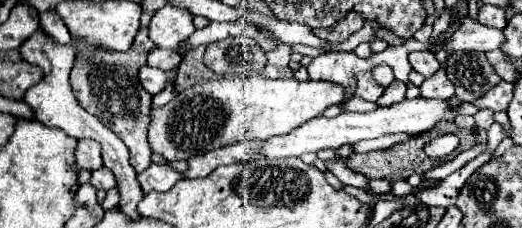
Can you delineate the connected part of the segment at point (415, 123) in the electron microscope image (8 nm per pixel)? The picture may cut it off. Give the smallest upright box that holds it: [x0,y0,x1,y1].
[260,98,478,160]

